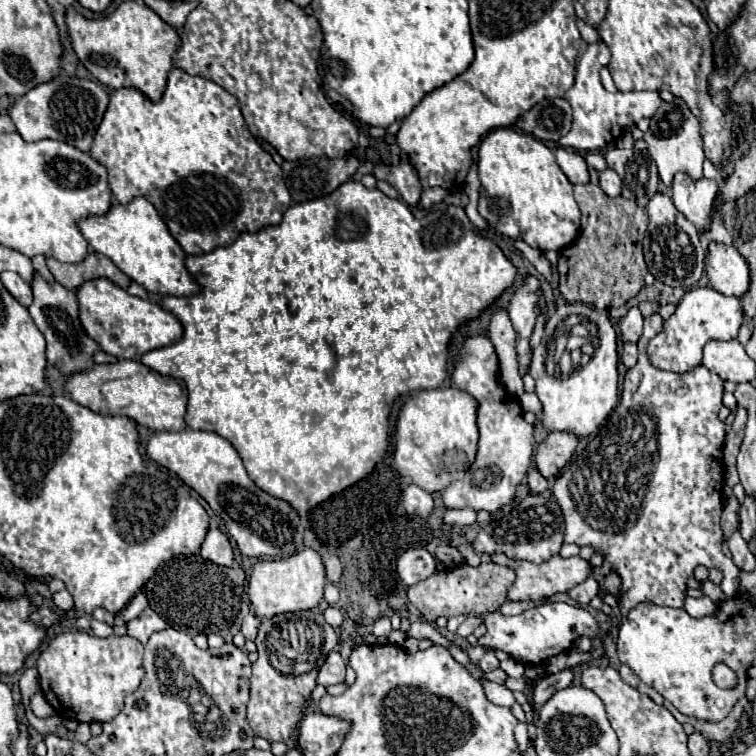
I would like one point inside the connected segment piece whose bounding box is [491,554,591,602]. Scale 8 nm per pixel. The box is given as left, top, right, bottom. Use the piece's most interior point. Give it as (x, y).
(532, 581)

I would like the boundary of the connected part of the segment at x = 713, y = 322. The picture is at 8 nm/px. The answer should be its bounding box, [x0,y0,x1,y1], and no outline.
[647,288,743,374]

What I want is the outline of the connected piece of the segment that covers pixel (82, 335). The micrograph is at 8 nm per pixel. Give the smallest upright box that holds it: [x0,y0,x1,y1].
[27,274,99,376]

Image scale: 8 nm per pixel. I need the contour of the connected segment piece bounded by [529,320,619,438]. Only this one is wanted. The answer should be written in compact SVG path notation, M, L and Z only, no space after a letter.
M609 320L599 324L599 346L595 348L587 366L569 374L567 378L555 378L545 372L545 342L533 350L529 374L535 378L535 394L543 404L541 424L549 432L569 432L577 438L587 438L597 433L607 421L611 410L617 406L617 334Z

